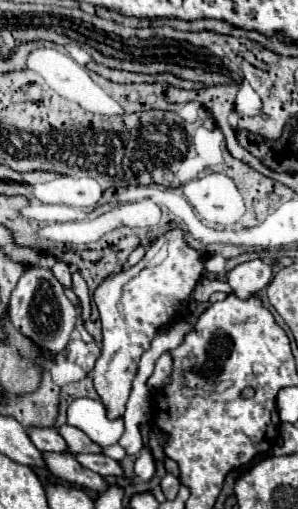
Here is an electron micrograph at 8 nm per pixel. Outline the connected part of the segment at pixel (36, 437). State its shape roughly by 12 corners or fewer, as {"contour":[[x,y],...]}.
{"contour":[[30,428],[30,440],[42,452],[68,452],[56,428]]}

